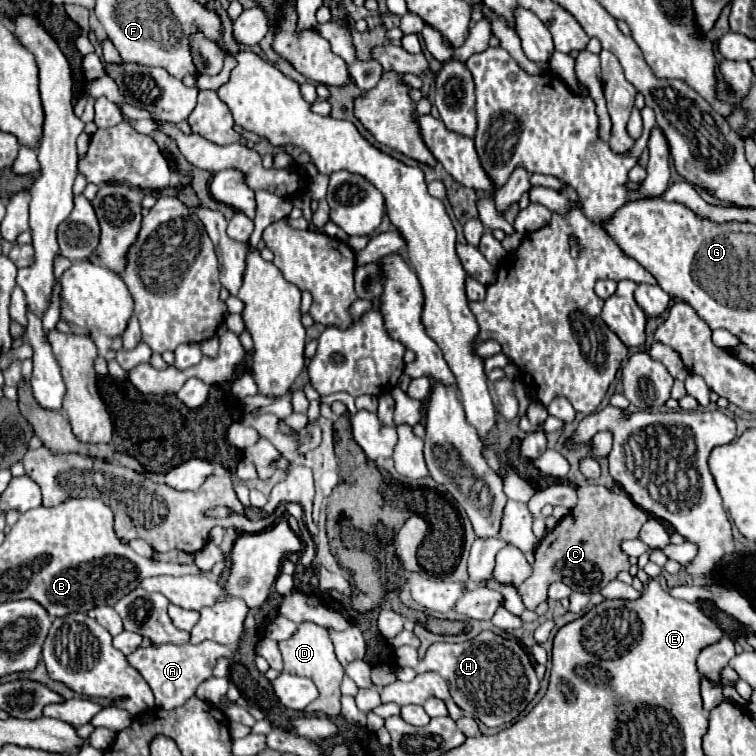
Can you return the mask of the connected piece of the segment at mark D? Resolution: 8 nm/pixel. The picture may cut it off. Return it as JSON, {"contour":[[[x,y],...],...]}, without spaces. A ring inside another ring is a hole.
{"contour":[[[302,622],[302,624],[298,624],[298,630],[288,640],[278,642],[278,648],[280,648],[280,654],[284,658],[284,670],[314,680],[314,684],[320,690],[318,700],[308,704],[308,708],[304,712],[324,714],[328,718],[336,718],[340,714],[340,682],[344,676],[344,668],[336,660],[328,630],[314,624],[314,622]]]}

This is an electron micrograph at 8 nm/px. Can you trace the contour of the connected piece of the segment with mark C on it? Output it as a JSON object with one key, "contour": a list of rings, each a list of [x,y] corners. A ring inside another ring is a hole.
{"contour":[[[586,484],[578,488],[578,504],[564,516],[558,526],[540,540],[536,550],[536,562],[532,576],[518,586],[518,594],[526,610],[536,610],[546,600],[546,590],[552,582],[564,582],[574,592],[600,592],[618,572],[628,570],[628,556],[620,550],[620,542],[626,538],[638,538],[642,524],[648,520],[648,512],[638,508],[626,492],[614,492],[606,486]],[[592,528],[602,528],[602,556],[598,540],[592,538]]]}

